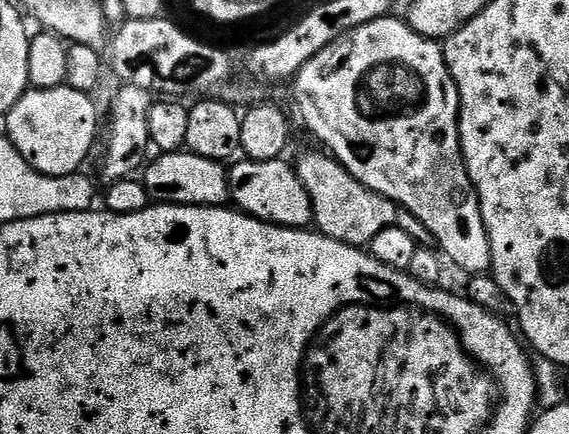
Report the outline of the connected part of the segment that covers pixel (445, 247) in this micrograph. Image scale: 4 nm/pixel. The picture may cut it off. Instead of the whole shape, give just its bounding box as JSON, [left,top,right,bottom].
[291,16,493,276]

